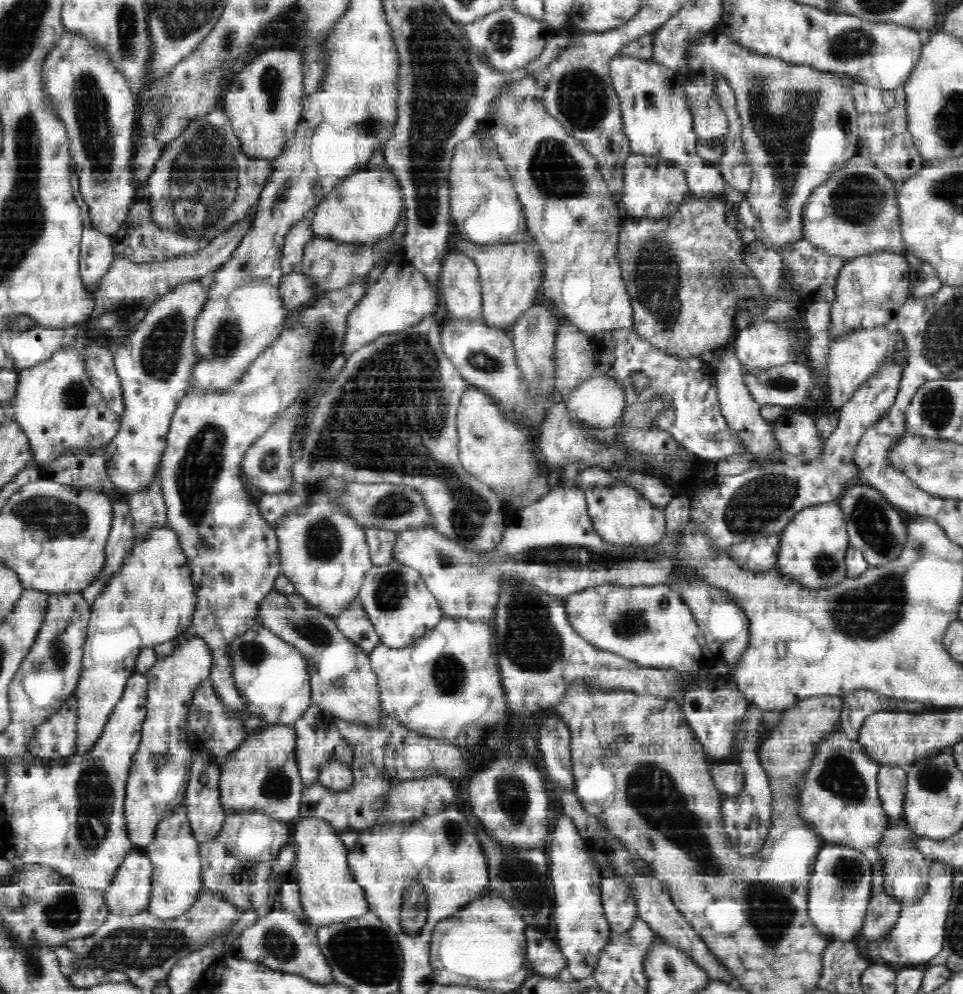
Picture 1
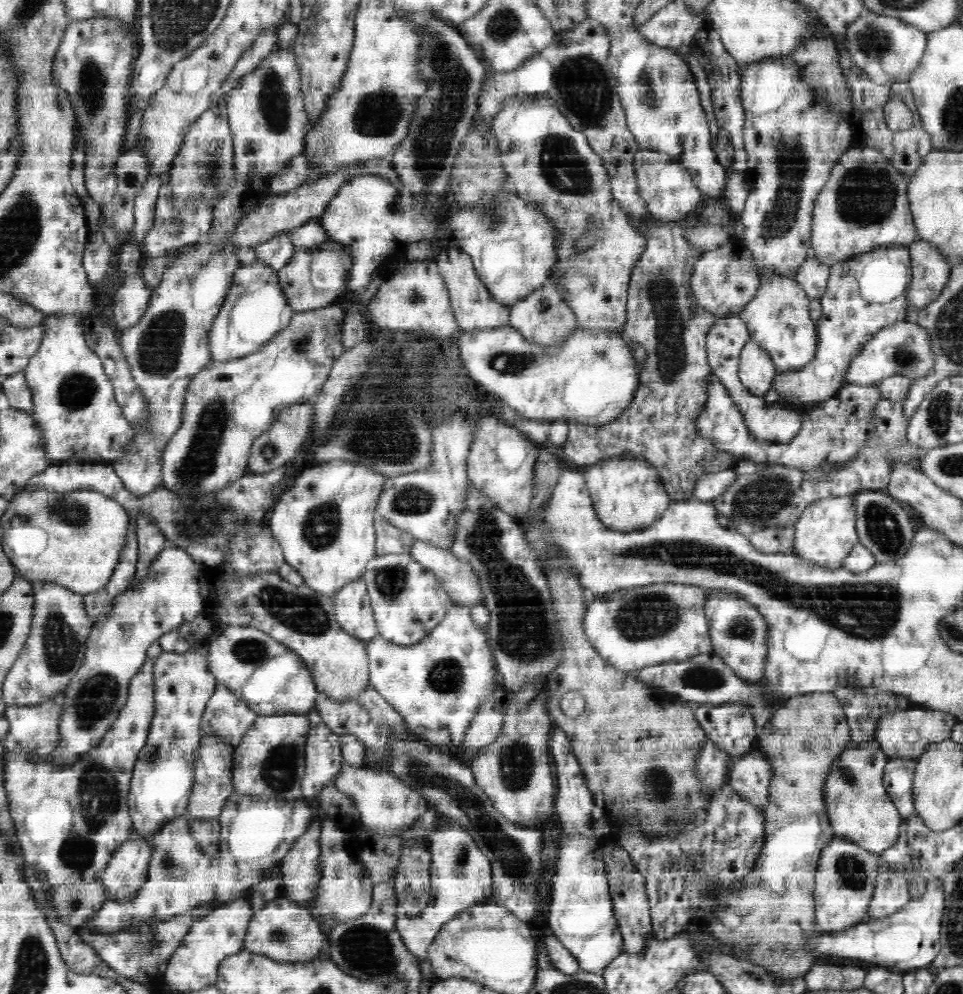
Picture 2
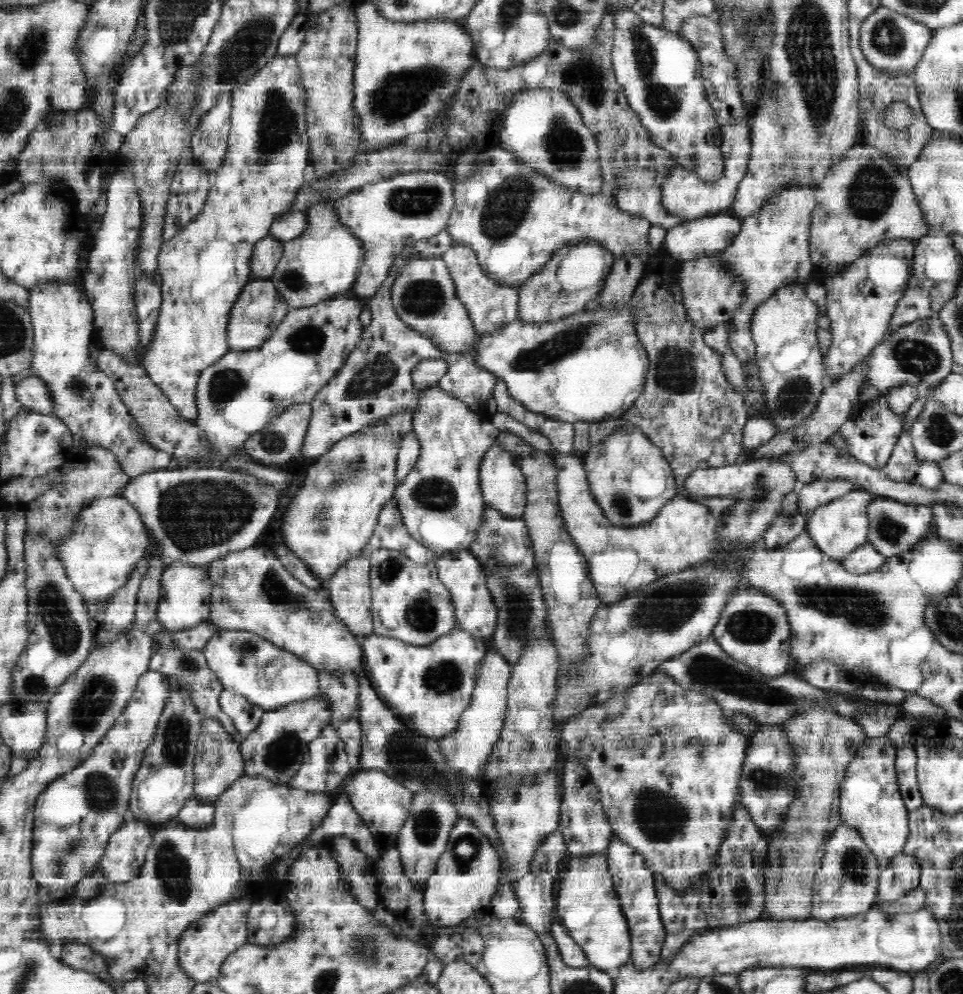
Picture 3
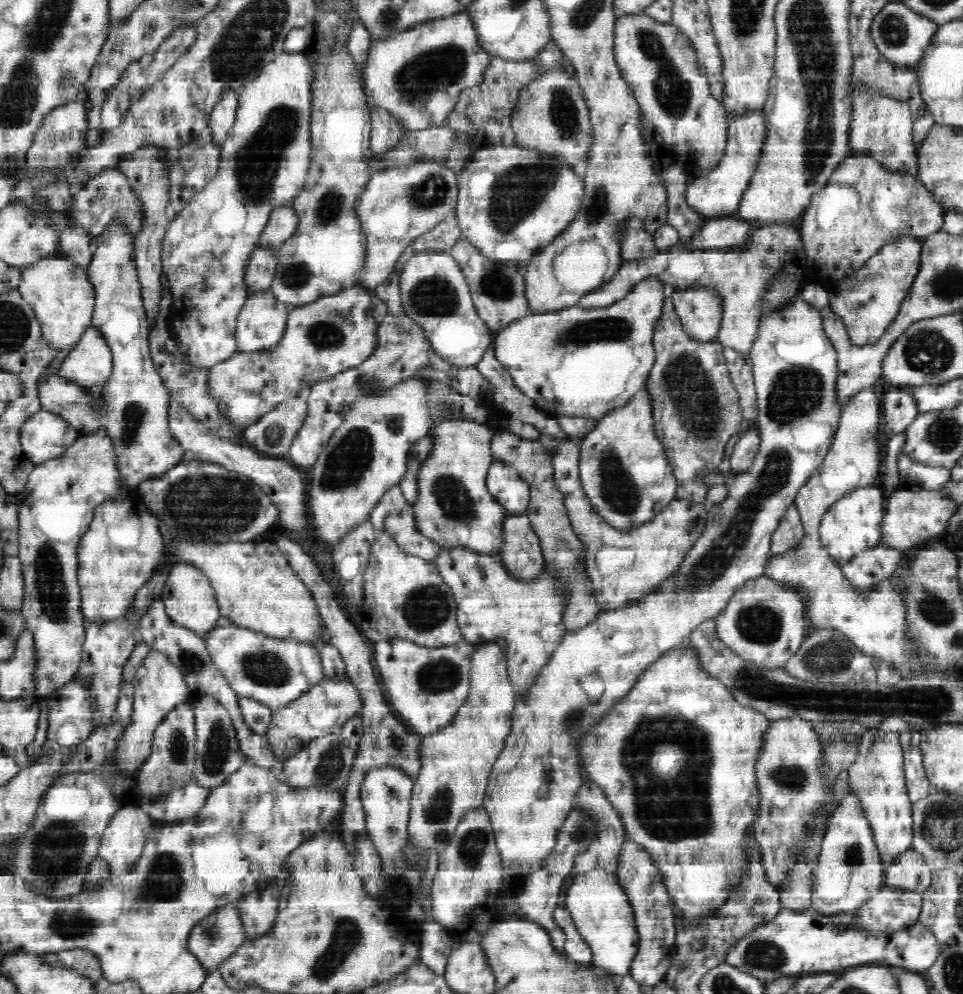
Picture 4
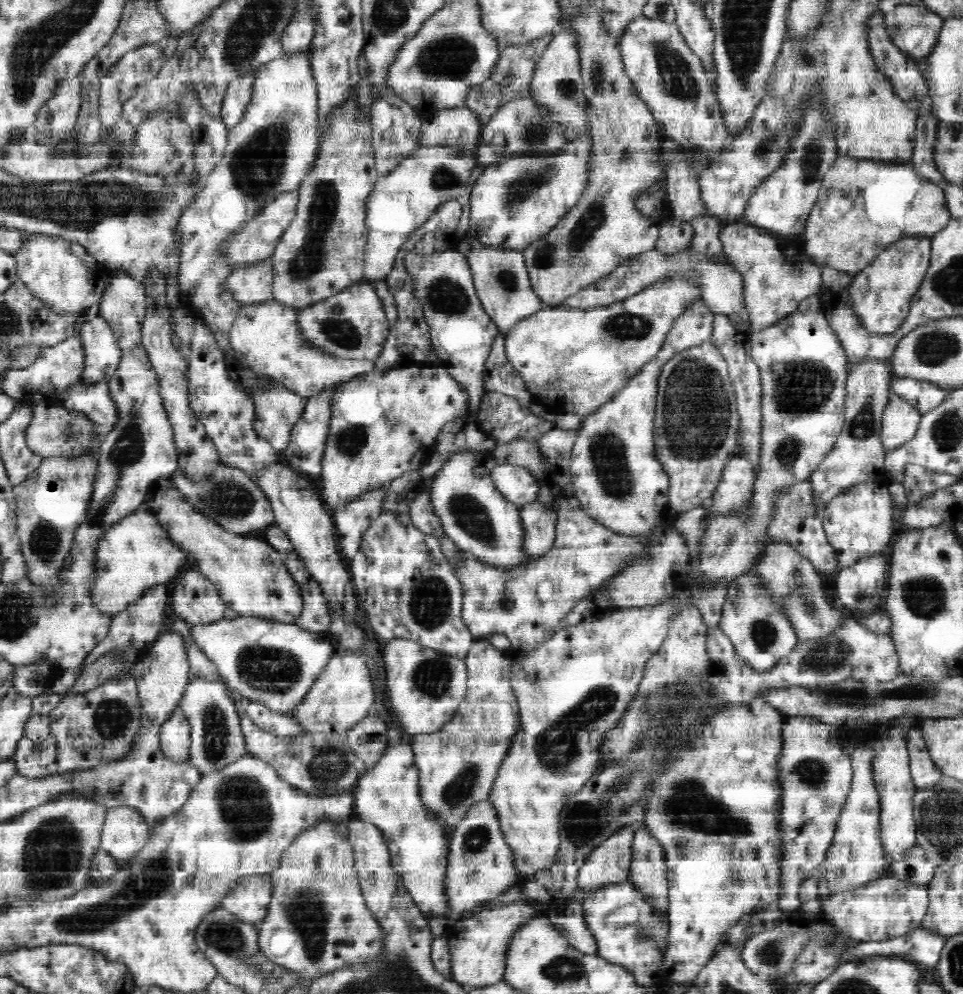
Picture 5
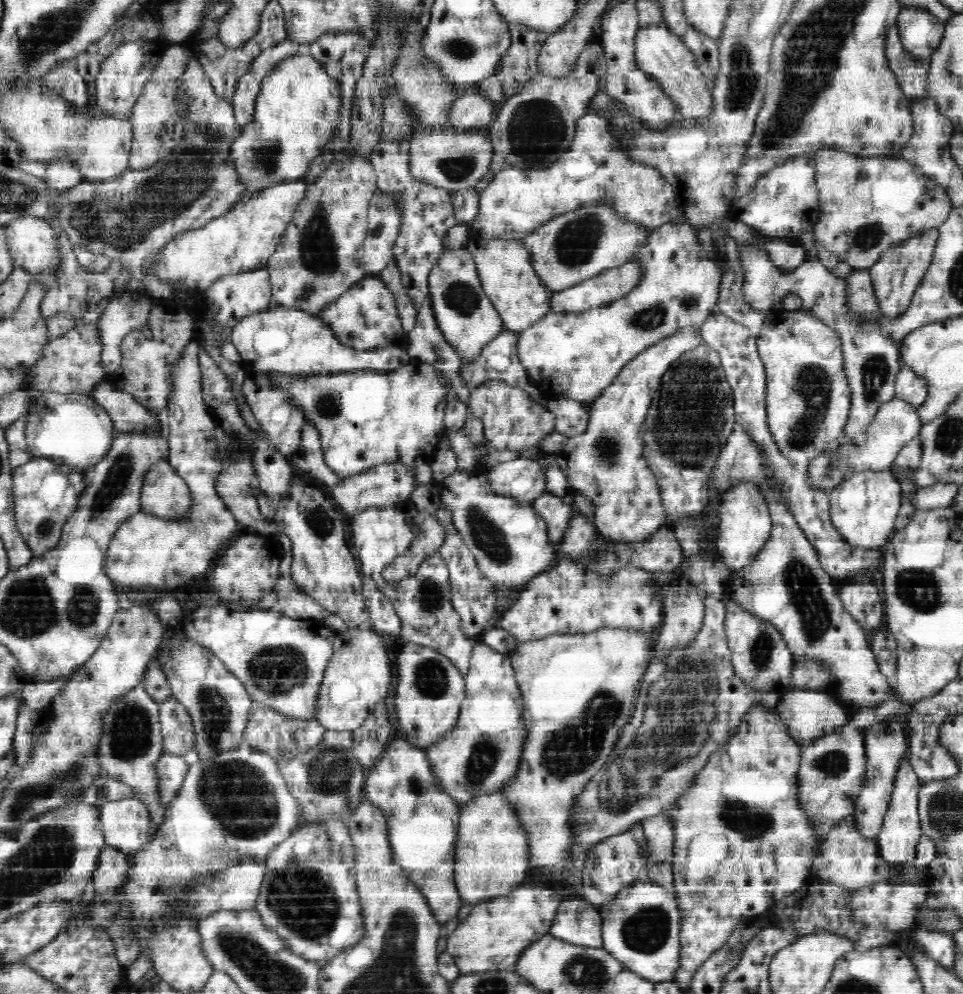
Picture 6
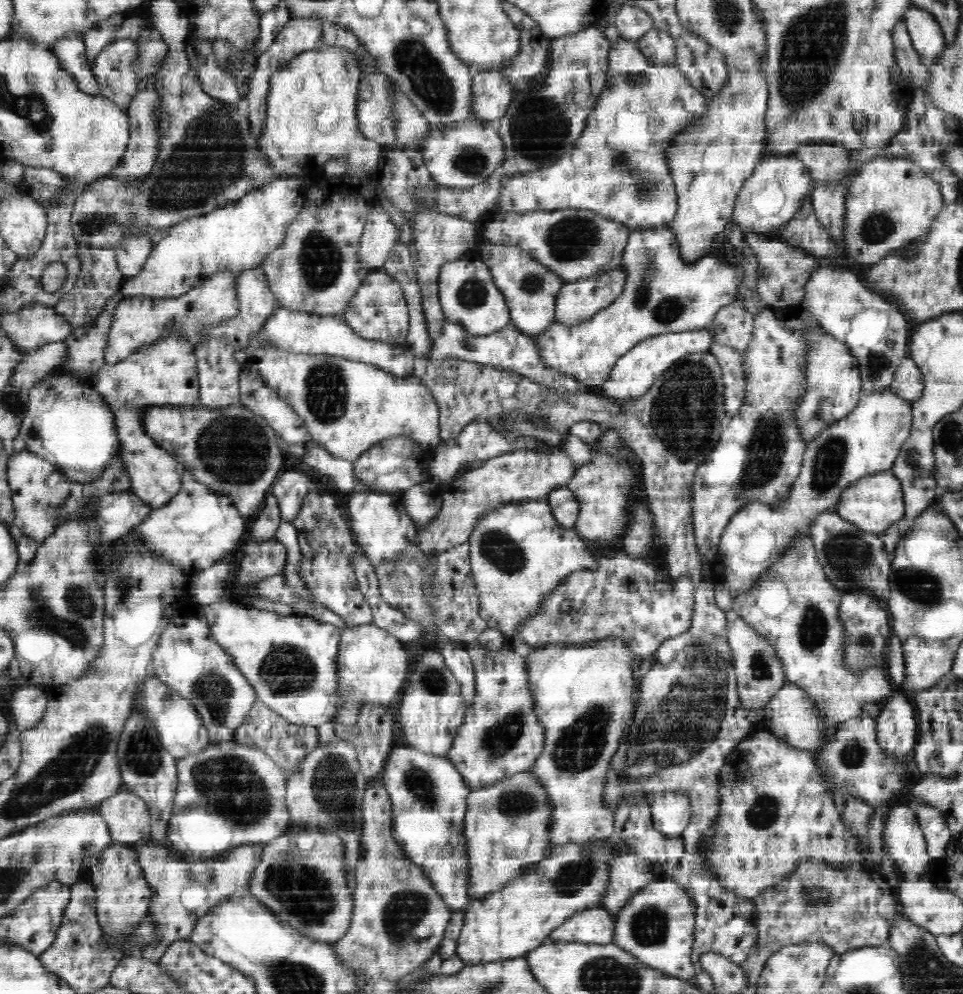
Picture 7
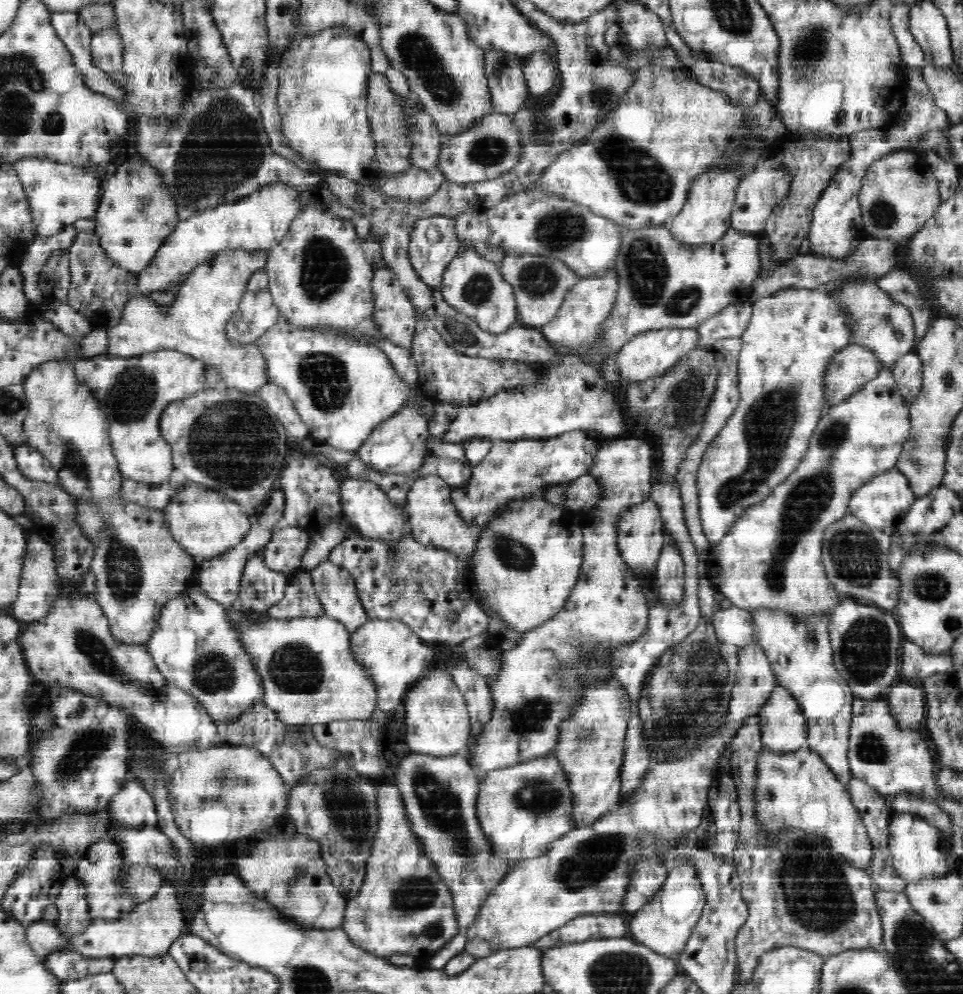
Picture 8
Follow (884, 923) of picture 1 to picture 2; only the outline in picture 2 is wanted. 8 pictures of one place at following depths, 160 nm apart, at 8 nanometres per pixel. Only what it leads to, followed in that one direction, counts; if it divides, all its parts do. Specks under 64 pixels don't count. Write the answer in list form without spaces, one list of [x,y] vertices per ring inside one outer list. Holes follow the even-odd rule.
[[[904,869],[884,871],[877,876],[877,885],[867,916],[888,917],[910,902],[910,874]]]

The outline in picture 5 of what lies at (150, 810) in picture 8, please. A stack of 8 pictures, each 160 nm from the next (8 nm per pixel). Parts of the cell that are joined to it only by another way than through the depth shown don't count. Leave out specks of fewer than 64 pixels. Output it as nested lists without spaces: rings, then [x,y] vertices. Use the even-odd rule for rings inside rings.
[[[125,805],[107,810],[102,829],[99,849],[121,864],[142,851],[152,832],[142,814]]]

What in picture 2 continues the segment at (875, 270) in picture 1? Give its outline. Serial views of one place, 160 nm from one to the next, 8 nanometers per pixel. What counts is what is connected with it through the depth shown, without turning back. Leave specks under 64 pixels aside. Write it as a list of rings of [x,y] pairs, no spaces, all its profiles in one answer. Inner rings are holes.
[[[904,245],[888,246],[864,252],[847,261],[833,264],[826,293],[820,301],[823,311],[822,318],[816,322],[819,340],[816,357],[813,363],[810,363],[802,371],[775,376],[773,385],[780,395],[780,401],[786,400],[788,397],[798,397],[802,400],[802,404],[814,406],[831,399],[844,386],[846,370],[861,346],[870,340],[876,332],[905,319],[907,290],[902,290],[898,296],[894,296],[894,300],[890,300],[886,304],[866,302],[860,292],[860,276],[862,276],[860,266],[870,264],[876,258],[906,258],[906,256],[908,256],[908,246],[907,250],[904,250]]]

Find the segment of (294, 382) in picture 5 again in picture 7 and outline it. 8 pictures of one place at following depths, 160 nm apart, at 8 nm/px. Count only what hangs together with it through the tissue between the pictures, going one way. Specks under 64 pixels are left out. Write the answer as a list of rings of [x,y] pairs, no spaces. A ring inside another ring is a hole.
[[[280,309],[269,318],[265,330],[250,341],[250,350],[260,343],[276,343],[294,353],[328,353],[349,358],[350,361],[364,361],[376,365],[396,377],[412,376],[415,368],[415,356],[406,345],[388,344],[386,341],[369,340],[358,336],[346,321],[338,317],[308,315],[304,312],[292,312]]]

